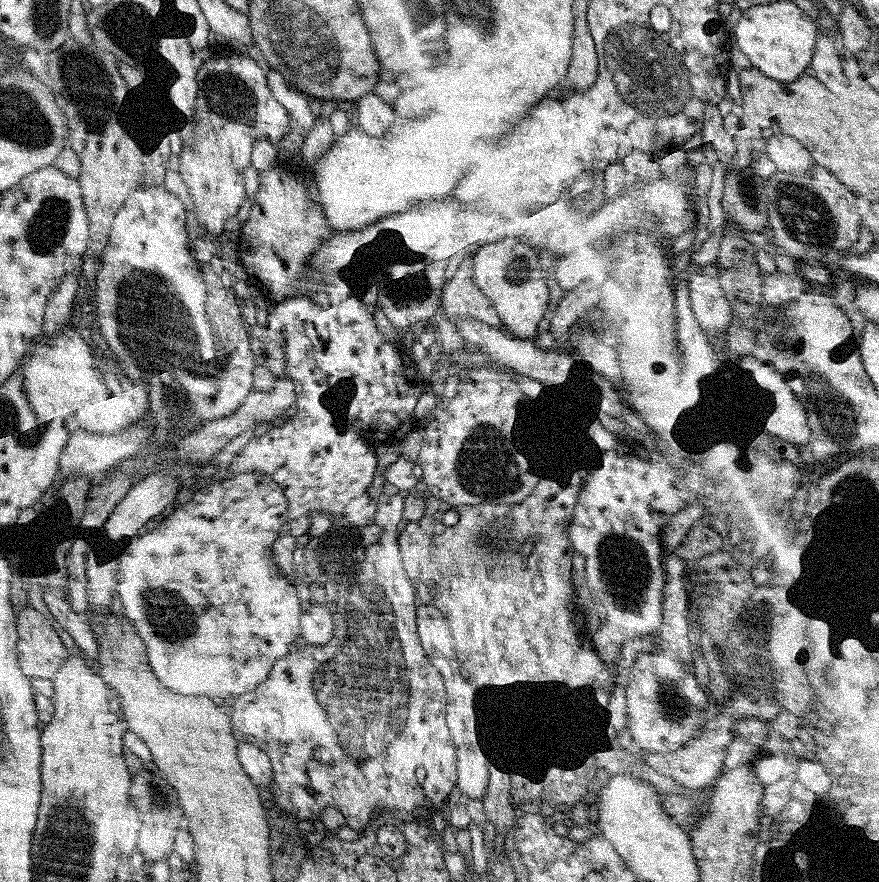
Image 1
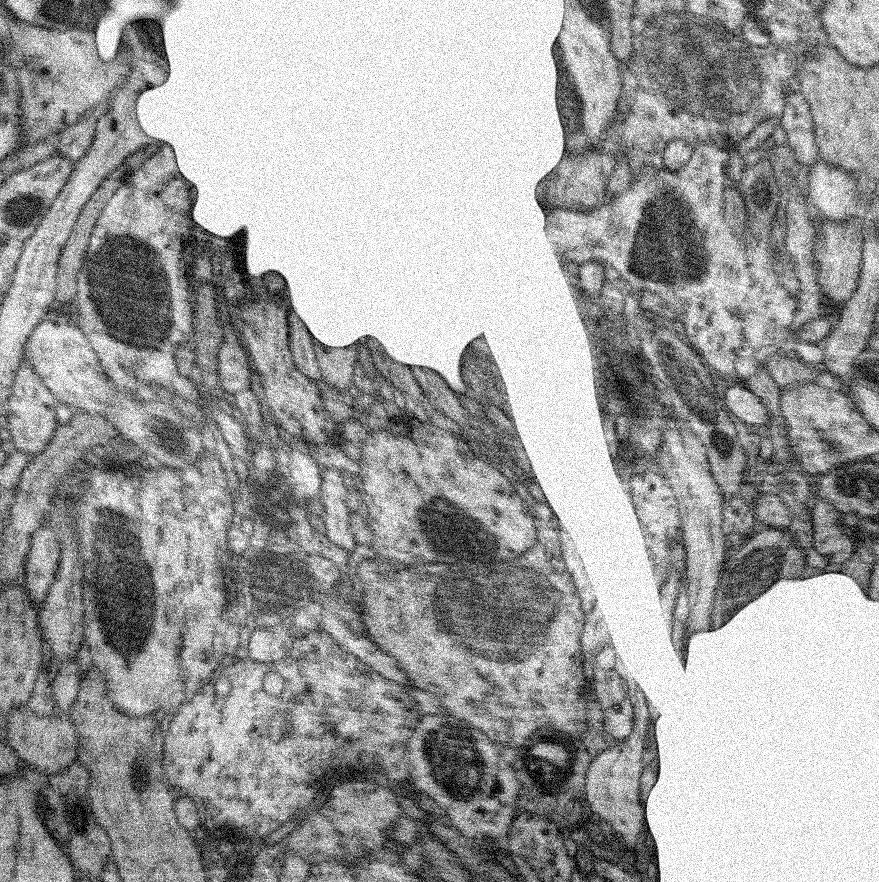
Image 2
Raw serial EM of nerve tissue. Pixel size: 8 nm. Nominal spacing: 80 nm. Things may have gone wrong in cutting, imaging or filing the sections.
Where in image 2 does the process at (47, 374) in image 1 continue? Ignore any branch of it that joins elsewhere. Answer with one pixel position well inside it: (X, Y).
(62, 356)

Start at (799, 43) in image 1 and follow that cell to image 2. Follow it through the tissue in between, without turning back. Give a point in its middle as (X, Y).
(863, 22)

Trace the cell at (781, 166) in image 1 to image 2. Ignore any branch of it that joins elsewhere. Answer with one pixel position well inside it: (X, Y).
(834, 193)

